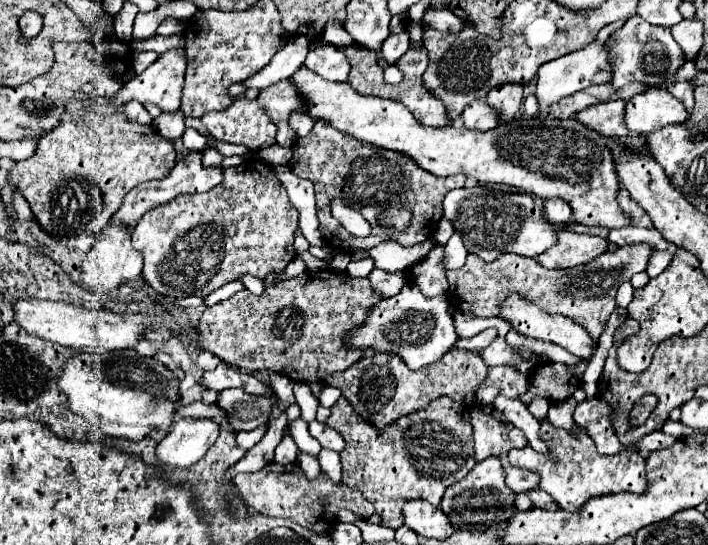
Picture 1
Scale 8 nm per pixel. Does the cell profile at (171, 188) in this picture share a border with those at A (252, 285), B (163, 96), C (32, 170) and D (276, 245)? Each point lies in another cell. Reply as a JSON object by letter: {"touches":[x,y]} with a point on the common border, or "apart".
{"A":"apart","B":"apart","C":{"touches":[142,184]},"D":{"touches":[175,197]}}

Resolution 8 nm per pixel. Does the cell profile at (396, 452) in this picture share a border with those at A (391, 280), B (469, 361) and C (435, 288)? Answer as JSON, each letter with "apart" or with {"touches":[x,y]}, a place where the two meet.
{"A":"apart","B":{"touches":[403,413]},"C":"apart"}

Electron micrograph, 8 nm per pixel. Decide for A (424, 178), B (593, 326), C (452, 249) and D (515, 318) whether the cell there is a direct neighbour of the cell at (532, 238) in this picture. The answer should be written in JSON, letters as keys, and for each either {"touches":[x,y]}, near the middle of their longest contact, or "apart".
{"A":{"touches":[445,195]},"B":{"touches":[500,254]},"C":{"touches":[462,242]},"D":"apart"}

